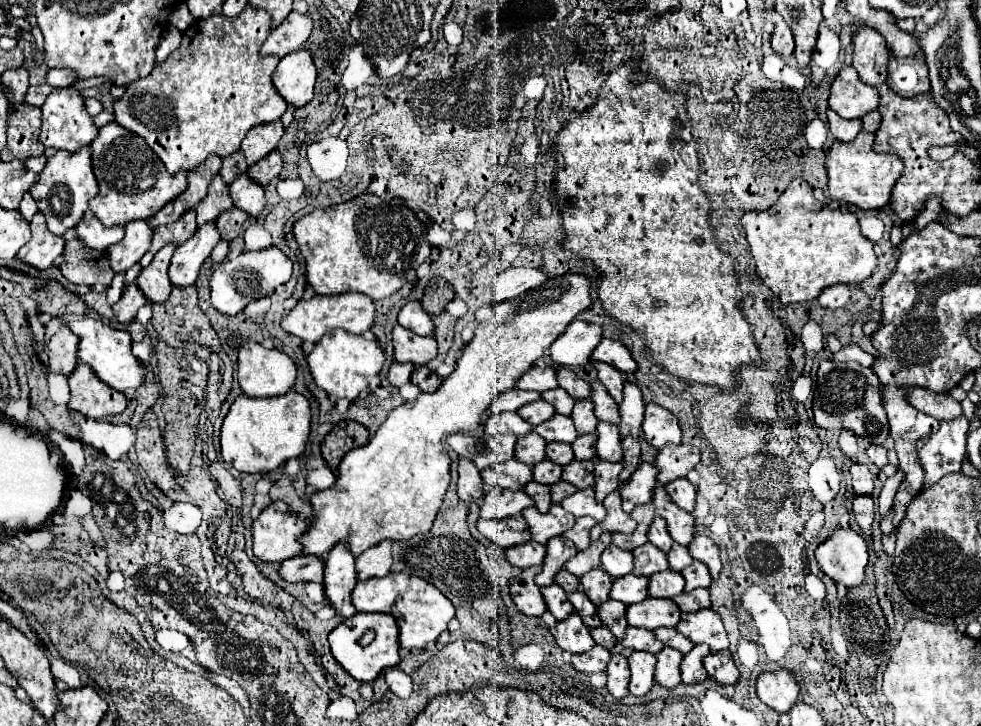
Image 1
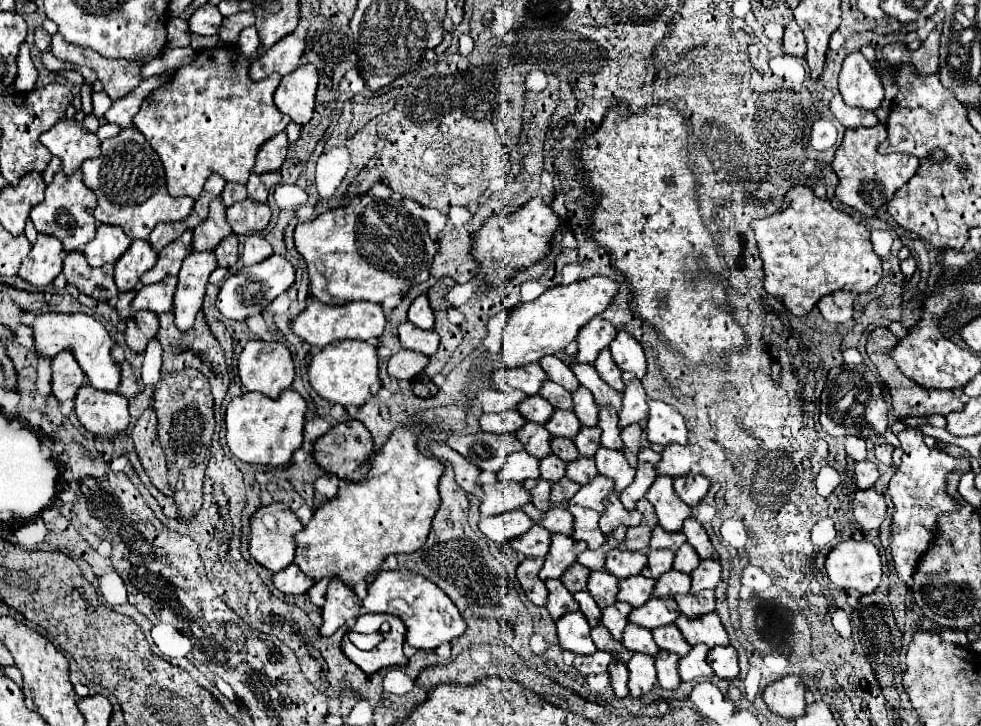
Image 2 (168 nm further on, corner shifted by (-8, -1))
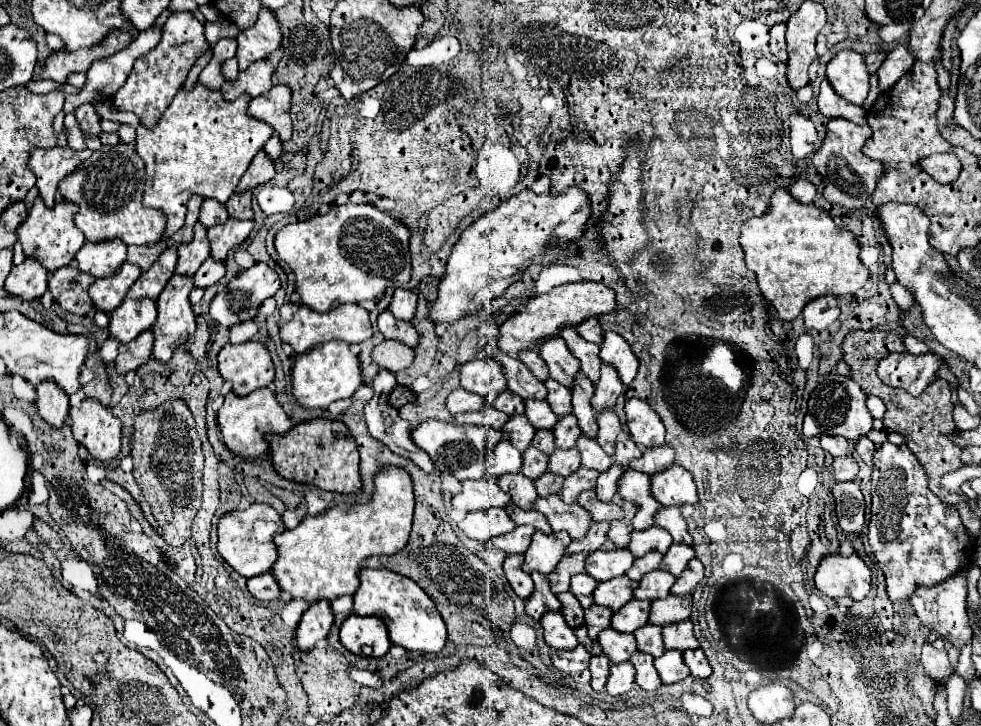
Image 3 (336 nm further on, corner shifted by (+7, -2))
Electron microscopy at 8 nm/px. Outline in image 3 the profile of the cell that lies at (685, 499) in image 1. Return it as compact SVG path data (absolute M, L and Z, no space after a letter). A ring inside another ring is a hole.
M678 464L652 476L652 496L656 496L662 506L684 506L698 502L692 474Z

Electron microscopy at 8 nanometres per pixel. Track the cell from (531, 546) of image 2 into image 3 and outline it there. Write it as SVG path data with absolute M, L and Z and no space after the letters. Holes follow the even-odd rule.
M516 526L512 532L496 536L490 542L506 554L524 554L528 550L532 534L534 534L532 526Z

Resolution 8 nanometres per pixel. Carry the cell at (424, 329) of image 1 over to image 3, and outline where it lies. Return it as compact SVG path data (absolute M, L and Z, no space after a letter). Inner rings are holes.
M398 288L394 292L394 298L388 306L390 312L394 312L394 316L398 320L404 320L404 322L412 322L412 318L416 316L416 294L412 290L406 290L406 288Z

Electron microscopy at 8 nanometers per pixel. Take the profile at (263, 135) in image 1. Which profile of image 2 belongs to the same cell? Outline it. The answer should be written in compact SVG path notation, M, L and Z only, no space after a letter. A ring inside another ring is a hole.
M285 131L275 135L275 139L269 139L261 149L259 149L259 155L257 155L257 161L255 161L255 167L253 167L253 173L257 175L263 175L263 173L273 173L273 171L279 171L283 161L285 161L285 155L287 155L287 135Z

